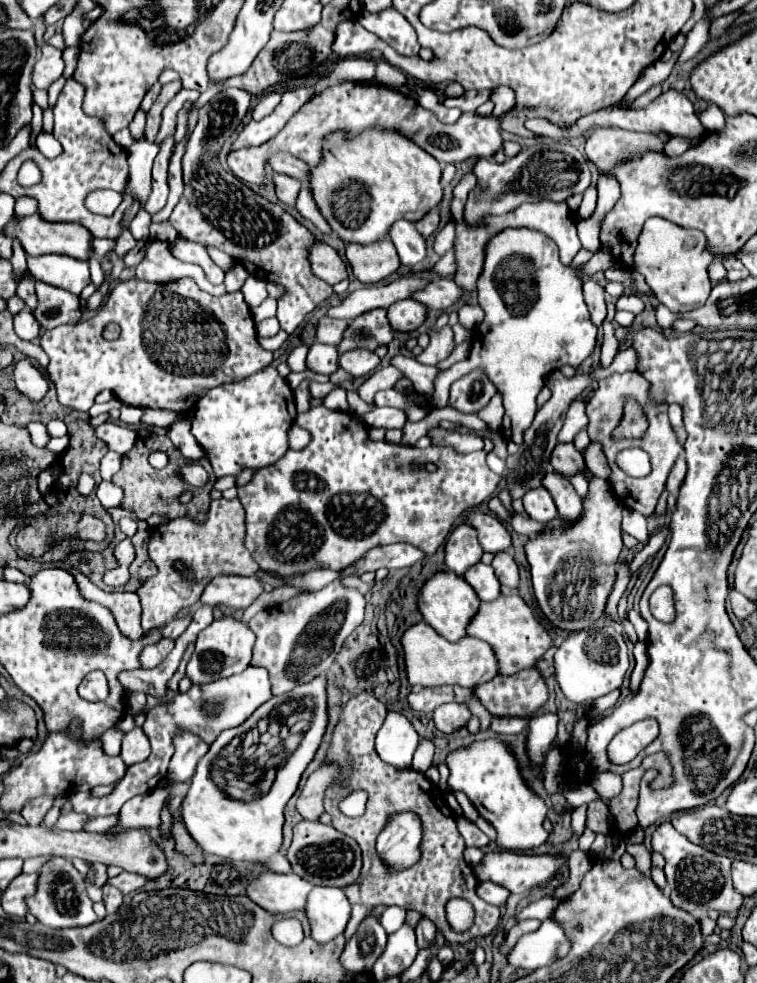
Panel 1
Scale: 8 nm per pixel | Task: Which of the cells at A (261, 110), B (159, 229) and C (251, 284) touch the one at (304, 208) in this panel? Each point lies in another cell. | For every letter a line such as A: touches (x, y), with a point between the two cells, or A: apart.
A: apart
B: apart
C: apart

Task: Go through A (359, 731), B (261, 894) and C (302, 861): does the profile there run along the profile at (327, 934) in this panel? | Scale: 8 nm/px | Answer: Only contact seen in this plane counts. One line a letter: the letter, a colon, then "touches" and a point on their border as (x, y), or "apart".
A: touches (346, 897)
B: touches (306, 897)
C: touches (329, 886)

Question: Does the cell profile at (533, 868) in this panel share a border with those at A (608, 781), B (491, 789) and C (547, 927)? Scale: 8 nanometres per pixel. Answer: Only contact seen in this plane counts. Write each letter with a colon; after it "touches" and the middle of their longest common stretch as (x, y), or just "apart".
A: apart
B: touches (510, 850)
C: apart

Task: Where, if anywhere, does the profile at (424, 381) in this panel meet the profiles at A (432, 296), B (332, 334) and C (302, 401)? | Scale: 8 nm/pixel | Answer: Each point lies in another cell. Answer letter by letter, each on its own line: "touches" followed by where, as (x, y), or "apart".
A: apart
B: apart
C: apart

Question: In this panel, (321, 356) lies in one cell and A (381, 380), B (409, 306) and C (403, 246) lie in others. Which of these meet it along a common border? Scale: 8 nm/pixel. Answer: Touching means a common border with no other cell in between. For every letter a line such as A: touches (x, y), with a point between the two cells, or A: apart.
A: apart
B: apart
C: apart

